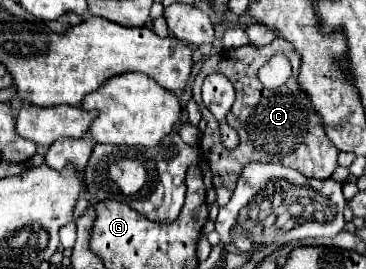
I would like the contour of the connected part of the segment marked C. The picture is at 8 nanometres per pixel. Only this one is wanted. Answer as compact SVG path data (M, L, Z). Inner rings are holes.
M276 39L262 49L254 49L252 45L244 45L244 47L238 47L238 49L220 51L216 55L206 57L202 61L202 69L196 75L196 81L192 85L194 101L198 103L198 107L202 111L202 117L208 119L208 127L202 133L202 139L200 139L200 149L202 149L202 157L210 165L212 185L214 185L214 191L216 191L216 205L220 205L220 207L224 207L228 203L230 197L224 197L224 193L230 193L234 189L234 183L238 179L238 171L250 161L282 163L286 167L292 167L292 169L304 173L306 177L318 177L318 179L328 179L334 173L334 169L338 167L338 161L336 161L338 149L324 135L324 131L320 127L320 117L312 109L308 97L304 97L304 93L298 91L298 75L294 73L294 77L290 77L278 89L266 89L258 81L258 77L256 77L258 69L262 65L266 65L268 59L274 57L276 53L292 57L292 71L298 73L300 57L296 55L296 51L292 49L292 45L288 41ZM212 73L220 73L220 75L228 77L230 83L236 89L236 101L226 115L228 123L234 129L238 129L238 133L240 133L240 145L234 151L224 151L224 147L220 145L218 121L210 115L210 111L204 107L202 97L200 97L202 81Z

